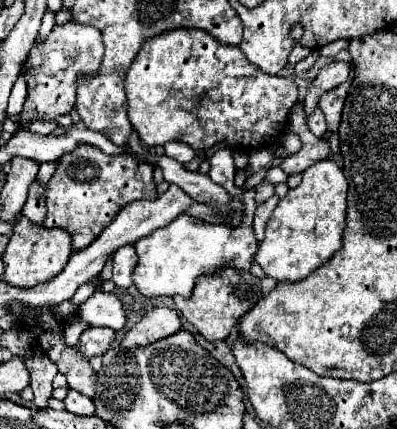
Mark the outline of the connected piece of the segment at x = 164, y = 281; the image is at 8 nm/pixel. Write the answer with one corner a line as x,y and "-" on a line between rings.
220,148
216,150
210,158
210,169
208,176
216,183
226,188
226,191
235,198
241,200
245,206
244,216
238,226
230,224
208,224
202,220
194,220
194,216
178,216
174,222
154,230
150,236
140,238
134,248
138,252
138,264
134,268
134,284
138,290
148,296
184,296
190,298
194,284
200,276
212,276
216,270
232,268
234,272
248,272
256,250
258,250
258,240
252,228
252,218
256,210
254,201
256,188
244,191
234,184
236,168
234,168
234,158
230,154
230,148

